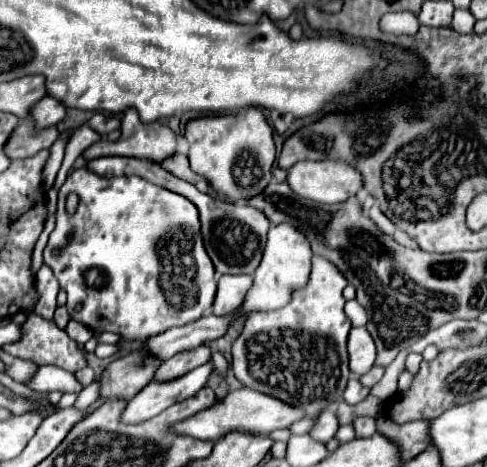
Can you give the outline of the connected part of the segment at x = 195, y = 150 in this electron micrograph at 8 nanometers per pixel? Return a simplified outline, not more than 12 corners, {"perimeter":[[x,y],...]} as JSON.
{"perimeter":[[261,108],[193,118],[191,168],[219,194],[261,194],[275,142]]}

